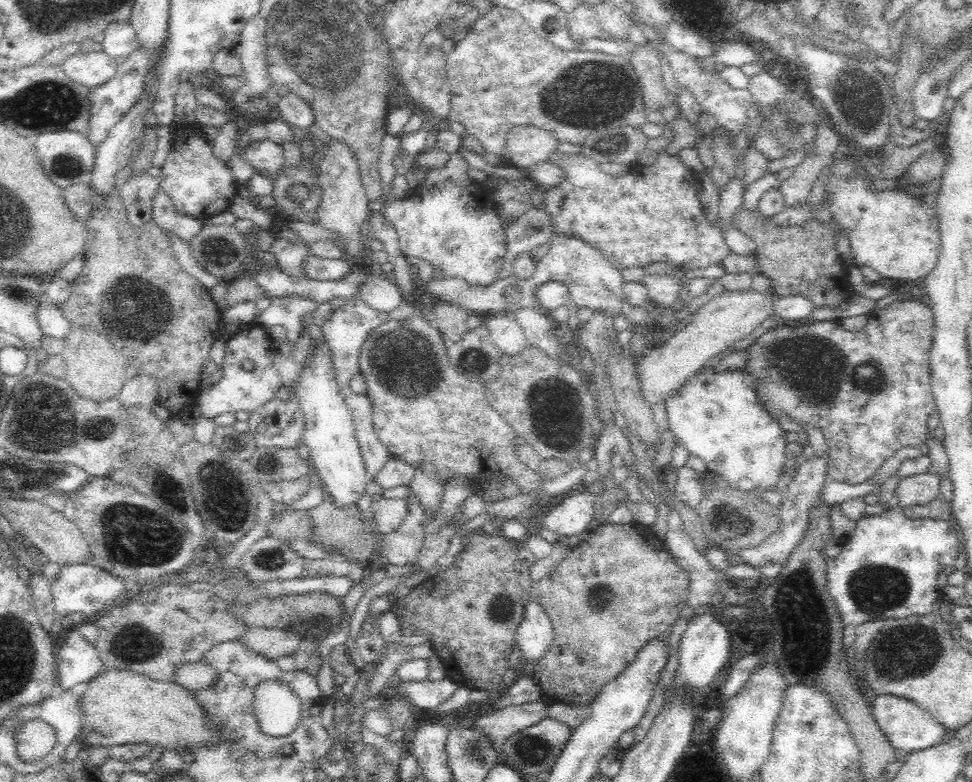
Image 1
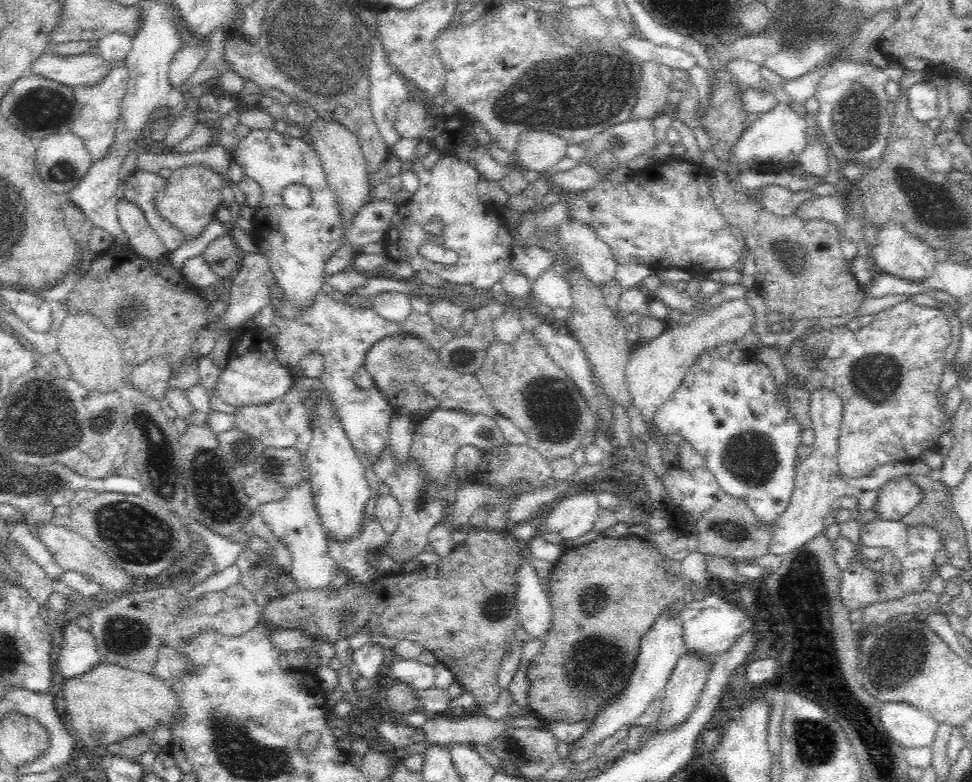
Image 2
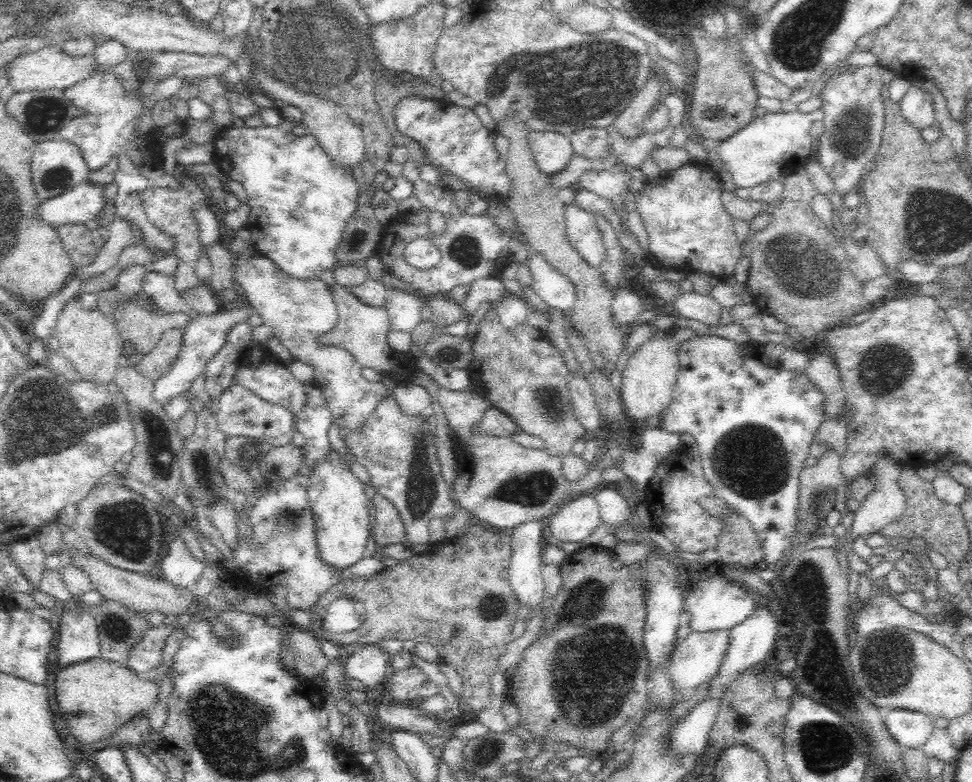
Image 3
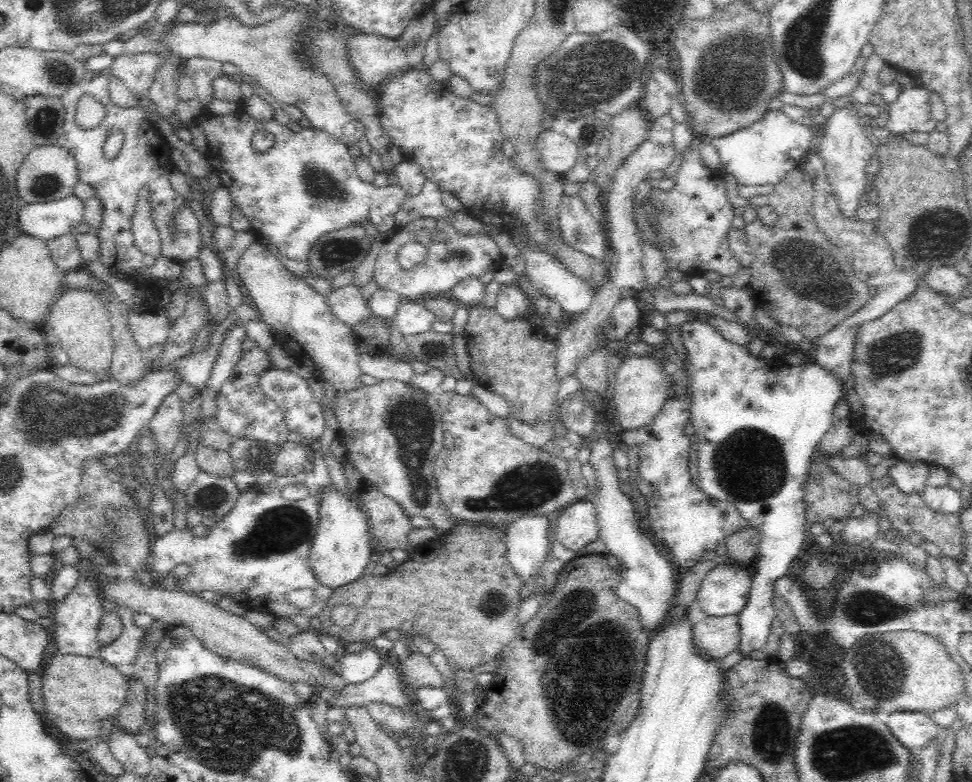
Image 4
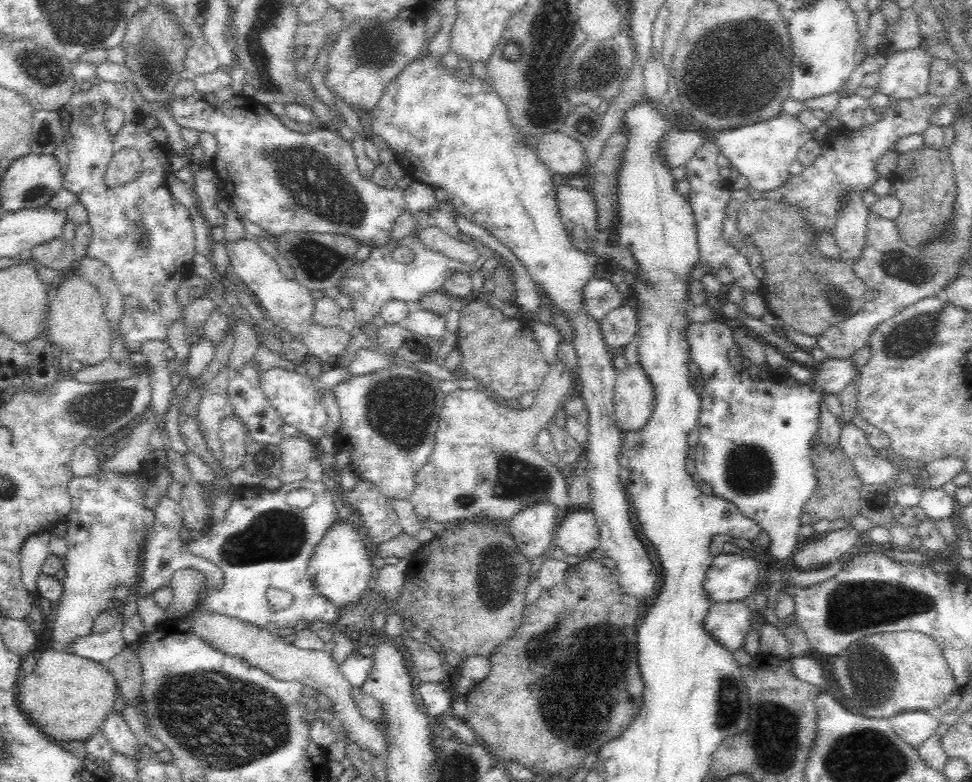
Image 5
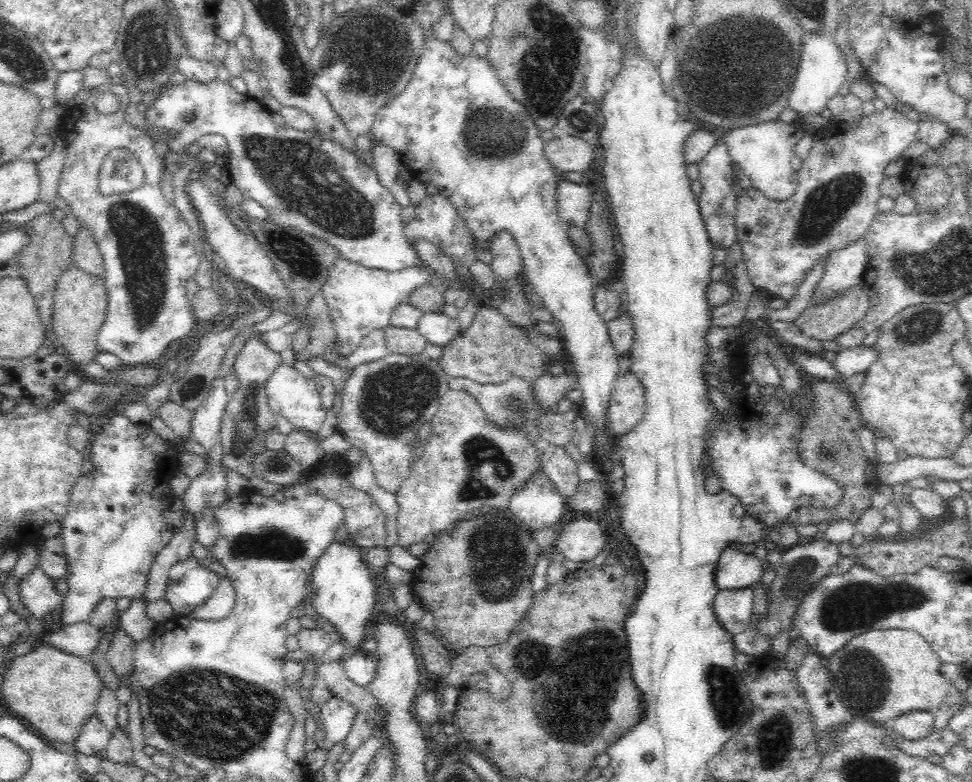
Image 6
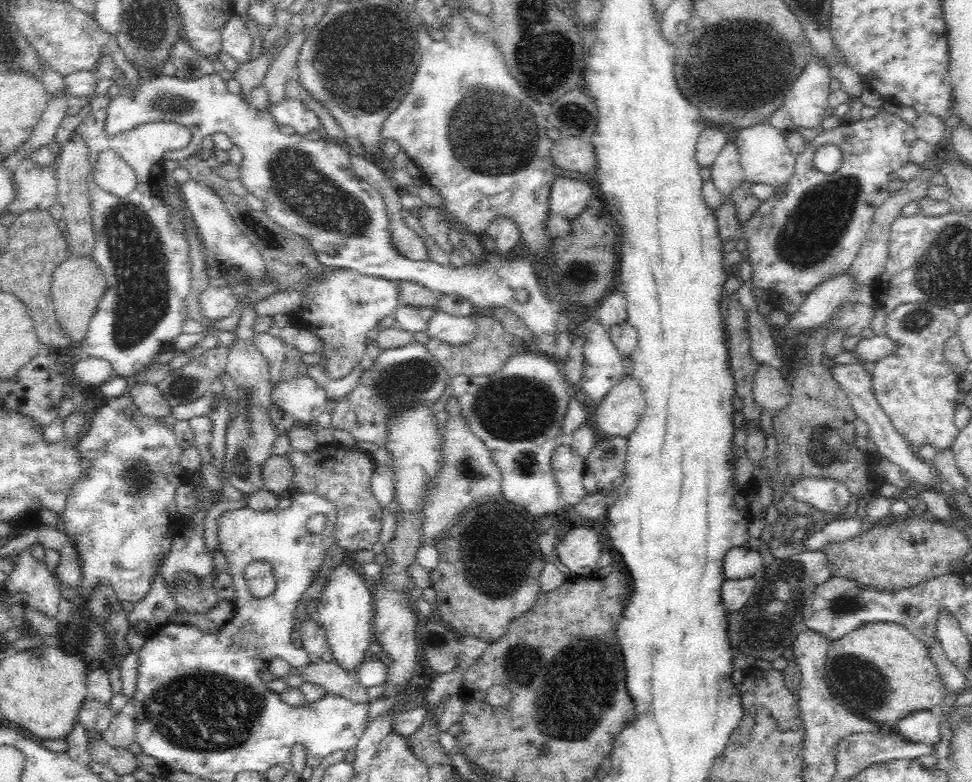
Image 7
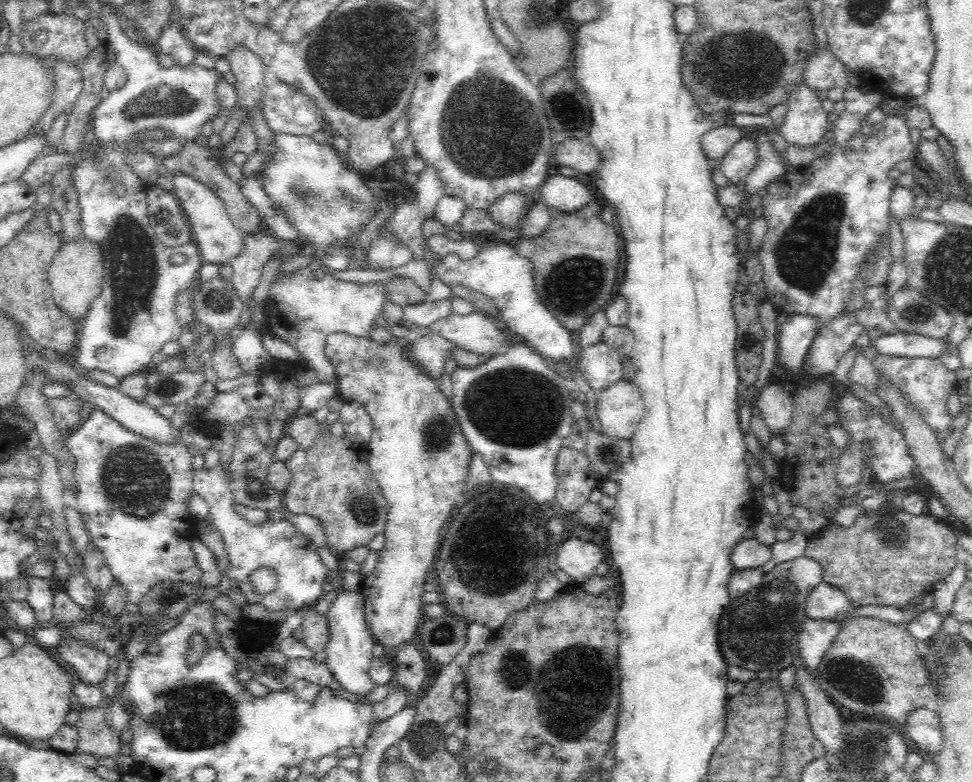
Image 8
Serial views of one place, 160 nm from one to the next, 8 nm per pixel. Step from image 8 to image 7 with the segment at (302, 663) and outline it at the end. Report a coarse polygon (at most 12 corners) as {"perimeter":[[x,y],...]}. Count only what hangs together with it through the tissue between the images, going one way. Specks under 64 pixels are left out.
{"perimeter":[[334,660],[303,667],[305,682],[356,704],[369,703],[356,673]]}

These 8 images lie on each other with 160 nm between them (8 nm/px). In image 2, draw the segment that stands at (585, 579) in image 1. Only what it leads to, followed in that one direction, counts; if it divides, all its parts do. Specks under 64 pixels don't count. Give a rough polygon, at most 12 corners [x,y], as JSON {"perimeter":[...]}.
{"perimeter":[[634,533],[570,547],[527,671],[540,722],[596,719],[688,597]]}

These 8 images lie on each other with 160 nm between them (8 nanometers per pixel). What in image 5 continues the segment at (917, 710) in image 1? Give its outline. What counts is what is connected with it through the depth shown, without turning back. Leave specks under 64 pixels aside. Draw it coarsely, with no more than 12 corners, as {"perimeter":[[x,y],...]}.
{"perimeter":[[908,711],[891,718],[892,730],[920,748],[940,720],[931,712]]}

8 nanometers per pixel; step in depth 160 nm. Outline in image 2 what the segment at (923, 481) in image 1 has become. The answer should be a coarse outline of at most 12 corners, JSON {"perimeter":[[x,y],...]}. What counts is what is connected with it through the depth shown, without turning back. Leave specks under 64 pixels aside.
{"perimeter":[[914,481],[886,483],[875,505],[880,518],[901,520],[924,500]]}

